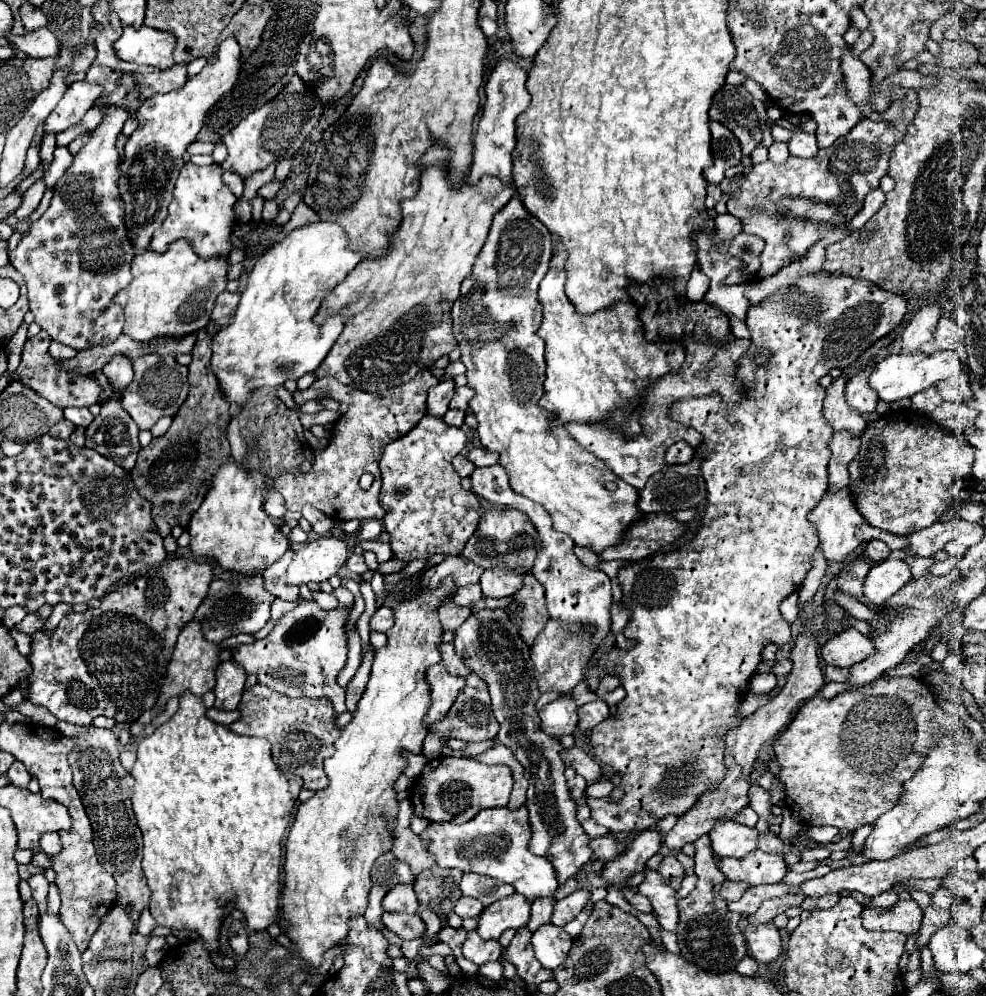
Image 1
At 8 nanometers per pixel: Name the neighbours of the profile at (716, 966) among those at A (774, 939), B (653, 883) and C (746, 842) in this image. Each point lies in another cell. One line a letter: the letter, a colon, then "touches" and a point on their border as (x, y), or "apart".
A: touches (745, 942)
B: touches (678, 916)
C: touches (710, 844)

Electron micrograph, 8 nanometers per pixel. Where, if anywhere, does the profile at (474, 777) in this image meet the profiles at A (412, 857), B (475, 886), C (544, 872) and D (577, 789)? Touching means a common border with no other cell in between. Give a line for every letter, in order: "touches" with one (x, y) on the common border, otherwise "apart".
A: touches (411, 806)
B: apart
C: touches (470, 818)
D: apart

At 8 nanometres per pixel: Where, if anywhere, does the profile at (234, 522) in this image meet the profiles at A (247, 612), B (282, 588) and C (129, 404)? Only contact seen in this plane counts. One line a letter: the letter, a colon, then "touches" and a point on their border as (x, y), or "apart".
A: touches (250, 576)
B: touches (275, 560)
C: apart

